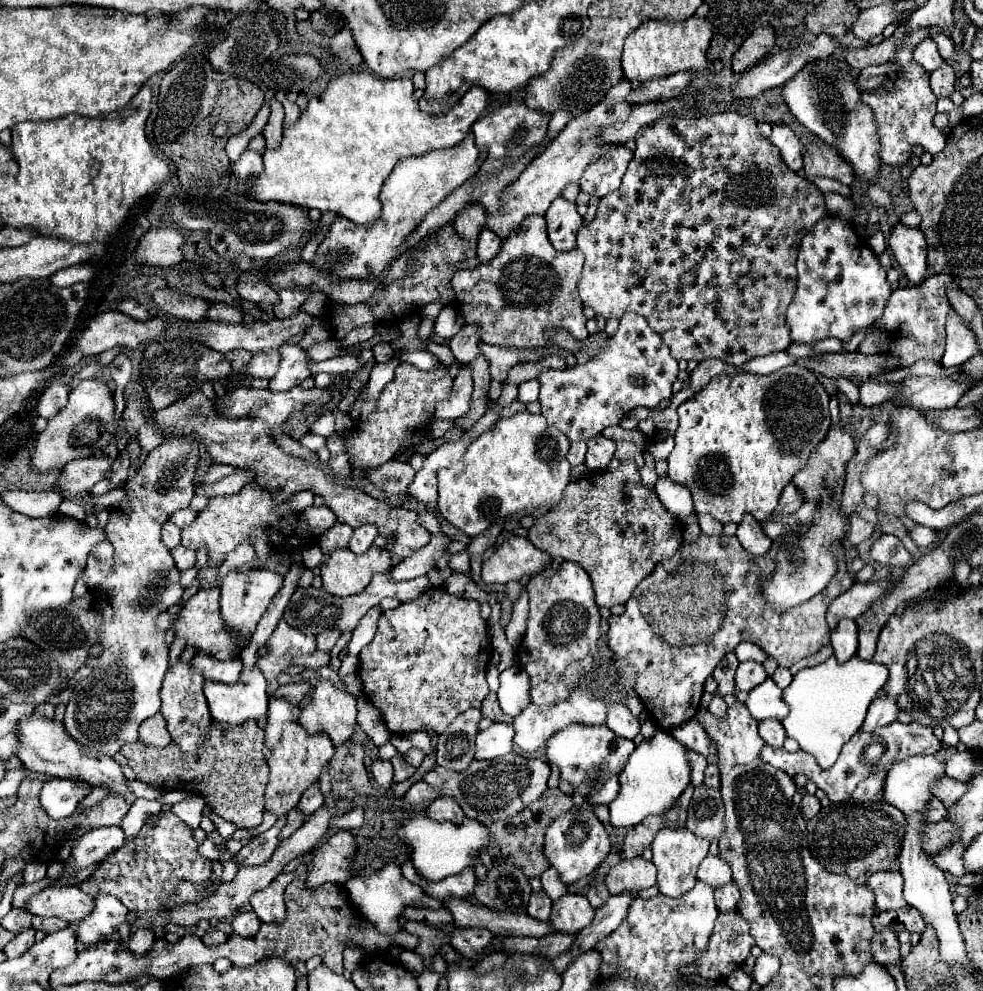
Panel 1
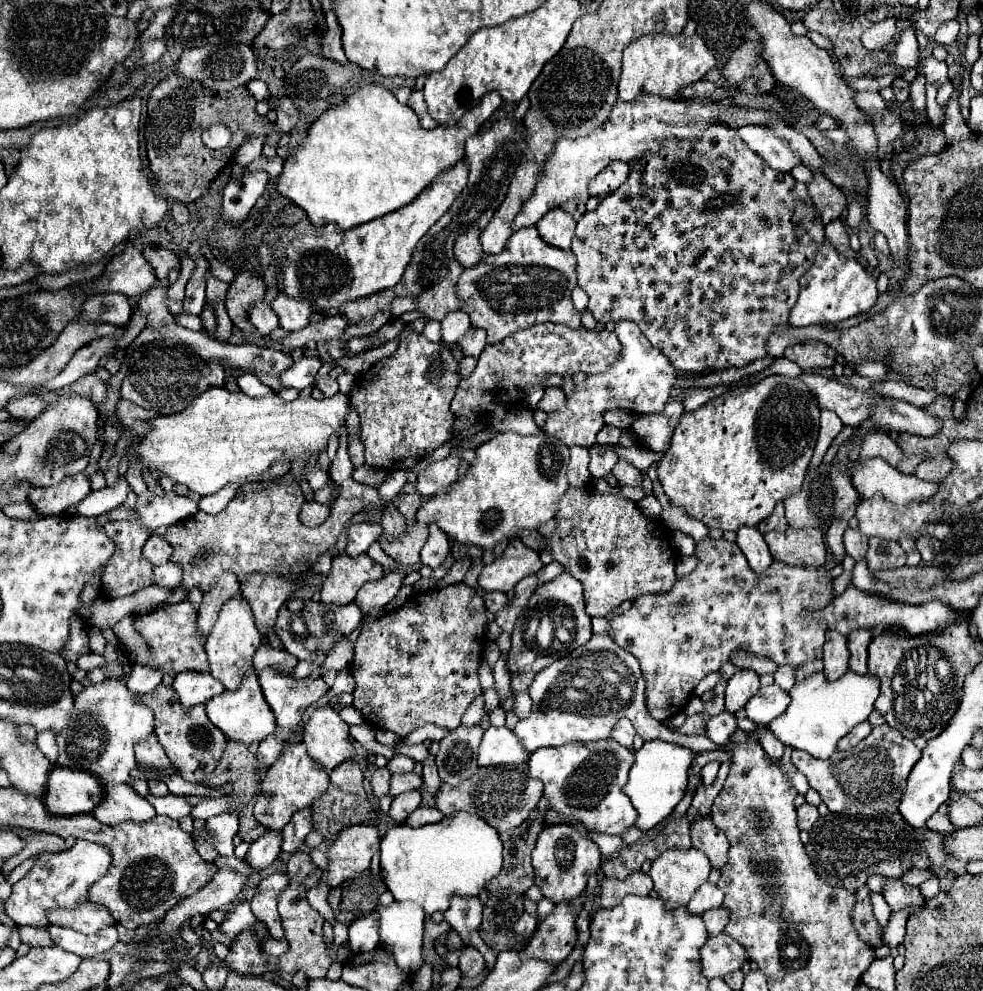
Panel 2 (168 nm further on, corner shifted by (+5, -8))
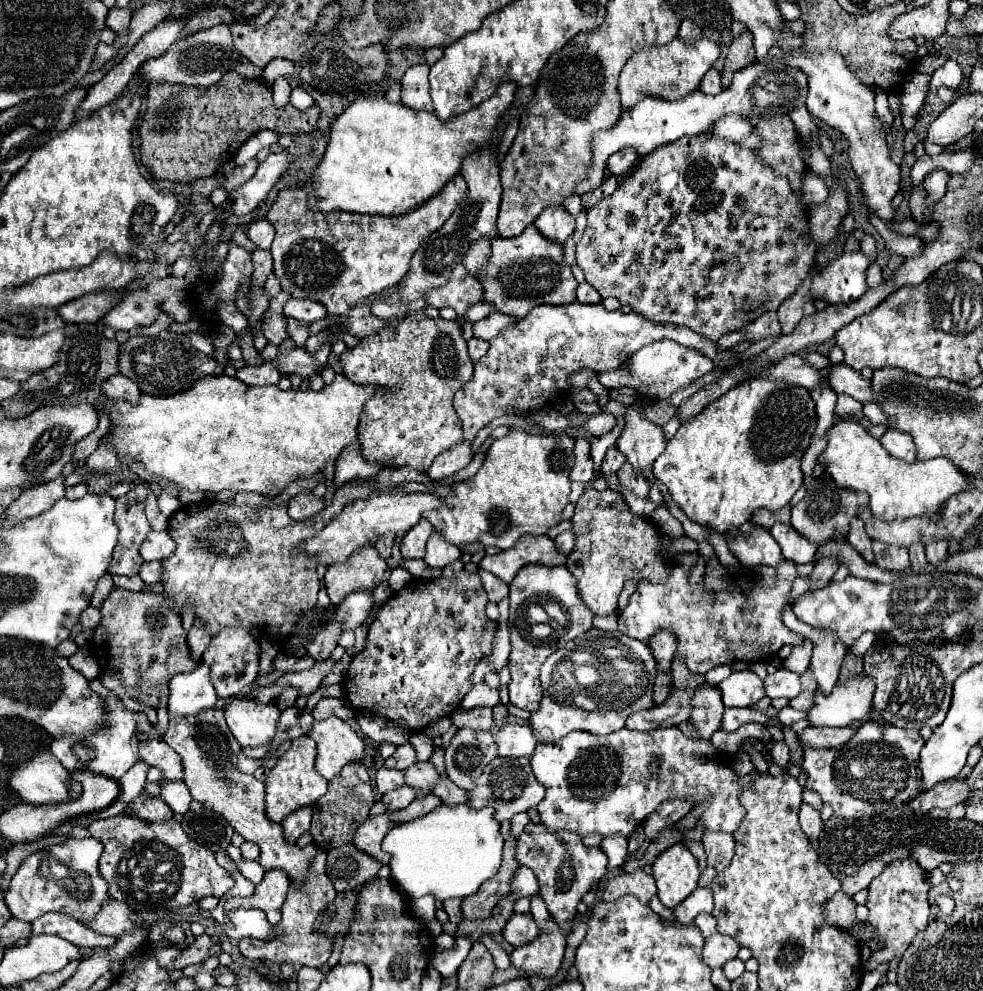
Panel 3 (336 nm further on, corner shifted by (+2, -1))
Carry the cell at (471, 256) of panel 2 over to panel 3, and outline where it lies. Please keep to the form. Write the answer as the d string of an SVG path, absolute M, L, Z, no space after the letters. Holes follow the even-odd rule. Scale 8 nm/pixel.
M476 240L468 248L462 264L466 266L468 272L472 272L472 276L478 276L478 272L486 266L488 256L490 256L490 240Z

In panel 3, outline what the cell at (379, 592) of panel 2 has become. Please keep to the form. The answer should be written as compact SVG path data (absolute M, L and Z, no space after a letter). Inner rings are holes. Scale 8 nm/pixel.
M358 590L358 592L348 594L342 600L342 604L338 606L336 616L344 624L344 630L354 630L362 622L366 622L366 618L370 616L372 606L374 606L372 590Z

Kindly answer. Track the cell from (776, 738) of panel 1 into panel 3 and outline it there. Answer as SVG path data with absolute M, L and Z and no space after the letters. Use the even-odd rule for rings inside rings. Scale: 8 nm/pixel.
M782 740L782 742L774 742L772 744L772 748L770 748L770 756L772 756L772 760L780 766L780 768L784 768L788 762L790 762L790 754L788 754L790 750L788 750L788 746L786 746L786 742Z

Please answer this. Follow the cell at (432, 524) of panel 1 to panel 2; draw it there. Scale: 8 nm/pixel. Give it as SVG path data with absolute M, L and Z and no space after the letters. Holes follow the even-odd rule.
M429 525L429 539L427 539L425 547L421 549L421 563L435 569L435 567L443 565L447 555L449 555L447 535L441 529L437 529L435 525Z

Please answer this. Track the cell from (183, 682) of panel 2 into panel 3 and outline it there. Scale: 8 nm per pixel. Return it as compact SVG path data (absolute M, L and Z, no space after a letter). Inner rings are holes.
M200 664L192 672L176 674L168 686L170 686L170 698L168 698L170 714L190 716L204 708L216 706L218 696L210 678L208 664Z

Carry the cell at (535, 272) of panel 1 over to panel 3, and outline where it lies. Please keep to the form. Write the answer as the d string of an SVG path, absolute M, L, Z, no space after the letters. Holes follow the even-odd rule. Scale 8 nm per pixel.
M530 224L516 238L494 238L492 256L488 258L488 264L480 272L478 280L484 284L484 302L488 302L494 312L508 314L516 322L540 304L560 306L576 302L578 282L570 264L564 260L564 248L544 238L534 224Z

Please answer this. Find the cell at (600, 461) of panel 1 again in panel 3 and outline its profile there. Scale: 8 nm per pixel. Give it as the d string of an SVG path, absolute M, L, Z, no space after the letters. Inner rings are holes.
M612 446L612 448L608 448L608 452L606 452L606 456L604 456L604 462L602 462L600 472L602 472L604 476L614 474L614 472L620 470L622 462L624 462L624 454L622 454L616 446Z

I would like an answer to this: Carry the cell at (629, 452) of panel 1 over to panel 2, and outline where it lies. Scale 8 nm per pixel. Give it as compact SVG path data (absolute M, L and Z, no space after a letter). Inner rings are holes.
M619 461L619 463L615 465L615 469L613 469L613 475L617 477L619 485L639 487L641 481L643 481L643 473L641 473L637 467L633 467L631 463L627 463L627 461Z

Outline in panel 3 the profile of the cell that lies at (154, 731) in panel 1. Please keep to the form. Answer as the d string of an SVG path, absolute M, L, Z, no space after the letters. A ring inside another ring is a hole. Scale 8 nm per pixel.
M162 738L138 742L138 756L148 766L160 768L166 780L182 780L182 760Z

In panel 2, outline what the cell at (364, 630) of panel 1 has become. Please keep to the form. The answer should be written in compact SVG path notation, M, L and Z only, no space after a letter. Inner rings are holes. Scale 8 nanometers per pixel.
M345 639L345 641L337 643L337 645L333 647L333 651L325 657L325 661L323 661L323 665L321 665L321 673L327 673L327 671L331 671L331 669L341 671L341 669L345 669L347 665L351 665L351 659L353 659L353 645Z

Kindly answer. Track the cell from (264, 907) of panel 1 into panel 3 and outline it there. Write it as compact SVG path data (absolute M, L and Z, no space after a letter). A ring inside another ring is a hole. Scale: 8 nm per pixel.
M268 870L262 882L256 886L254 896L248 900L250 906L264 910L272 924L280 922L280 908L286 900L290 878L284 870Z

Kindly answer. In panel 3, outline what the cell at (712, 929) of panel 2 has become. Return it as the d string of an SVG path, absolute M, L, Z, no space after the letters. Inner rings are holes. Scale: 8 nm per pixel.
M700 914L700 916L696 916L694 924L702 930L702 936L704 938L708 938L710 934L716 932L716 918L712 914Z

